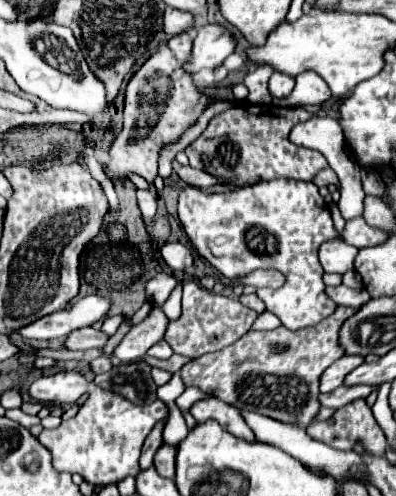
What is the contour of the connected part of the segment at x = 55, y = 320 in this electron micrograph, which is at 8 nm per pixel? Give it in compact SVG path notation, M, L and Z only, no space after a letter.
M87 295L75 303L71 309L55 311L43 319L19 329L17 333L25 339L63 339L71 331L81 327L91 327L97 321L103 321L111 309L111 299L101 295Z

